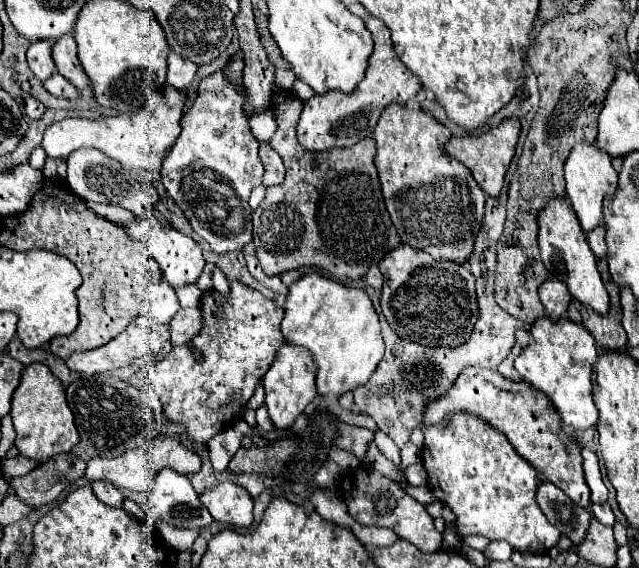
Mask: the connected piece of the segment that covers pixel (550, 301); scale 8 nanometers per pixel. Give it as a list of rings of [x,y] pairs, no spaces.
[[[547,279],[539,287],[539,297],[541,297],[541,303],[545,307],[545,315],[551,321],[559,321],[567,313],[571,295],[569,295],[567,285],[563,281],[559,281],[559,279]]]

